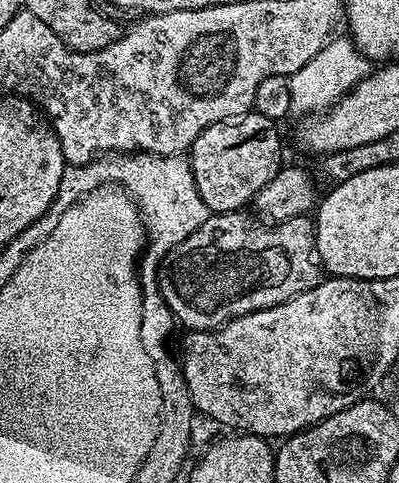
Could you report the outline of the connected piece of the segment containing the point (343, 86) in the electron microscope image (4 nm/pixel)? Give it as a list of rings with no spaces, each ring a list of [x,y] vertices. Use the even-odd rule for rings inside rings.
[[[336,37],[328,42],[305,68],[301,68],[296,74],[290,75],[289,95],[292,96],[292,115],[300,116],[318,115],[326,112],[335,102],[340,100],[352,90],[362,78],[366,78],[371,73],[373,66],[362,52],[355,46],[354,42],[346,37]]]

